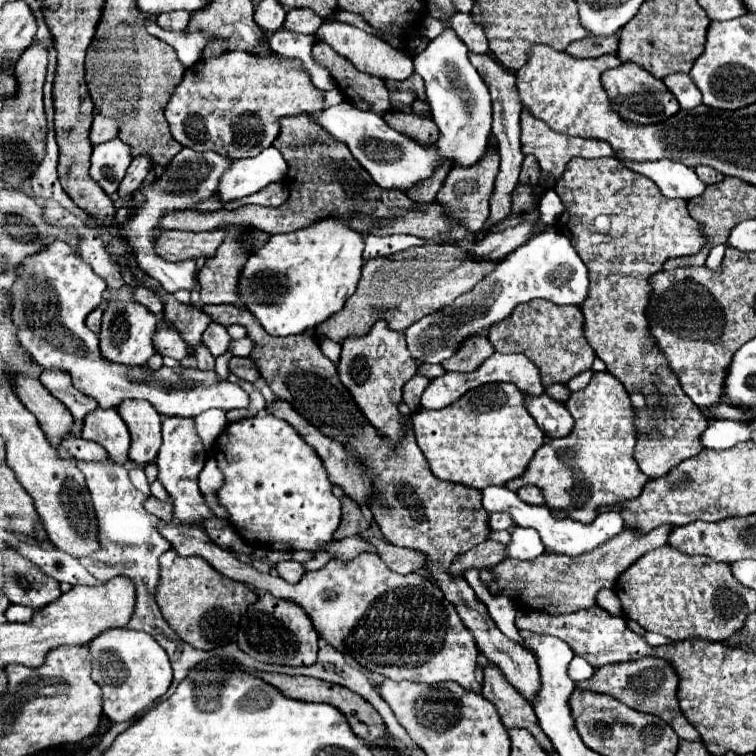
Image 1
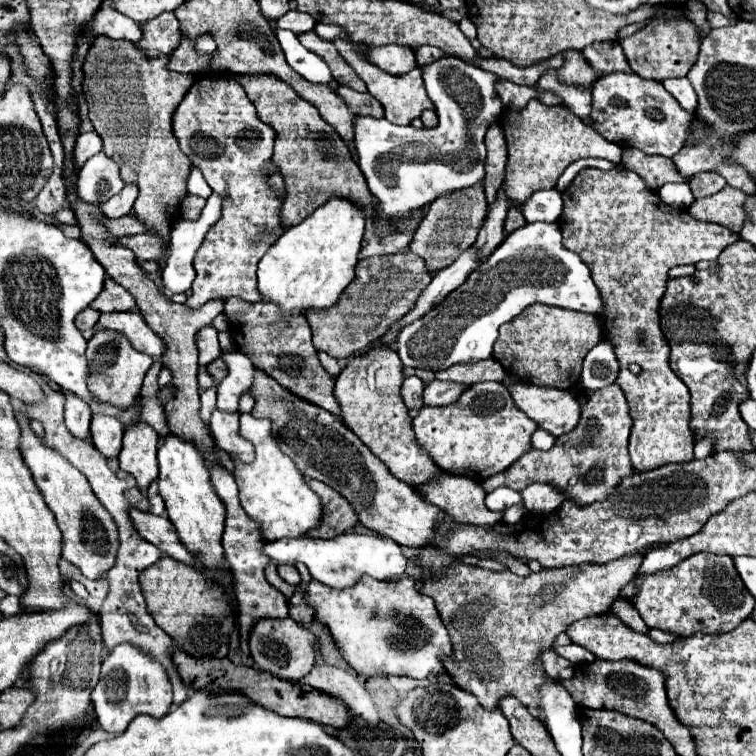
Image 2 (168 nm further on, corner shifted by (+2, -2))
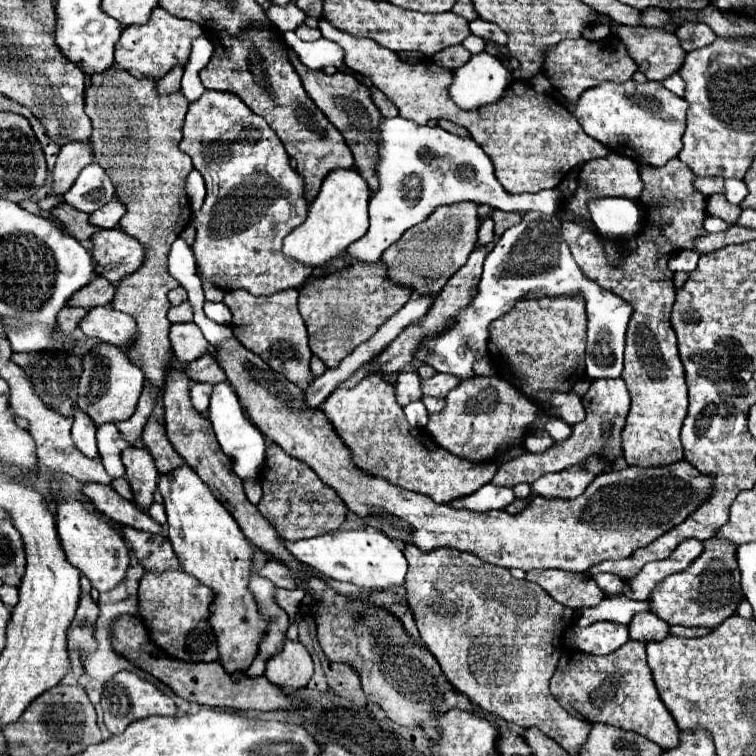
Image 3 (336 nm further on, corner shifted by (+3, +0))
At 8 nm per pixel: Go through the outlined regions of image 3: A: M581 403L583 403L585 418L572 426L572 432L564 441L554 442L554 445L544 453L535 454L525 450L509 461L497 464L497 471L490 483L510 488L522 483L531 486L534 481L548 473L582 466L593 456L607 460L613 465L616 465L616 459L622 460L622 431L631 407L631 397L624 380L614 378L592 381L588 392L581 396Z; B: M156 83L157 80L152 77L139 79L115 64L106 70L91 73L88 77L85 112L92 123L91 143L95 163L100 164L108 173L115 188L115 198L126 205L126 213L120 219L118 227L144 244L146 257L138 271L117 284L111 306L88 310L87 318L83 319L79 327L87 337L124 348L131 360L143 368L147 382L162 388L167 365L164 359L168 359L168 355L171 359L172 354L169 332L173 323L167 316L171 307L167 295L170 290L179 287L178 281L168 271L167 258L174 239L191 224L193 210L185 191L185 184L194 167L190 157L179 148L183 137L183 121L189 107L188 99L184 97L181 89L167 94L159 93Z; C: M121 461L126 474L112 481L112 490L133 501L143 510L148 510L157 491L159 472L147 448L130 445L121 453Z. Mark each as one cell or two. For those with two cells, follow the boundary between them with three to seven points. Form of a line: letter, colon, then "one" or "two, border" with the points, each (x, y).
A: one
B: two, border (111, 305), (135, 320), (137, 340), (132, 345), (123, 347)
C: two, border (125, 476), (131, 488), (133, 500)

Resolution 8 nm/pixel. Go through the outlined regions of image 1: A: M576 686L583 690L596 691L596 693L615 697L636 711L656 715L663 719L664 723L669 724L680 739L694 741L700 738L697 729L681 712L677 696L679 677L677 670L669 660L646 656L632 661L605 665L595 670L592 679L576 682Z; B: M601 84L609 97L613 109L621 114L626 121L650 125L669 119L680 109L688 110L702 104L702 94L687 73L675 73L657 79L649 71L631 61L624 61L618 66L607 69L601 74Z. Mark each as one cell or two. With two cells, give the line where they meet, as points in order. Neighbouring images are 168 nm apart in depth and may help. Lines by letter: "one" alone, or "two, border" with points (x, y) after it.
A: one
B: two, border (663, 80), (664, 85), (675, 97), (680, 108)

